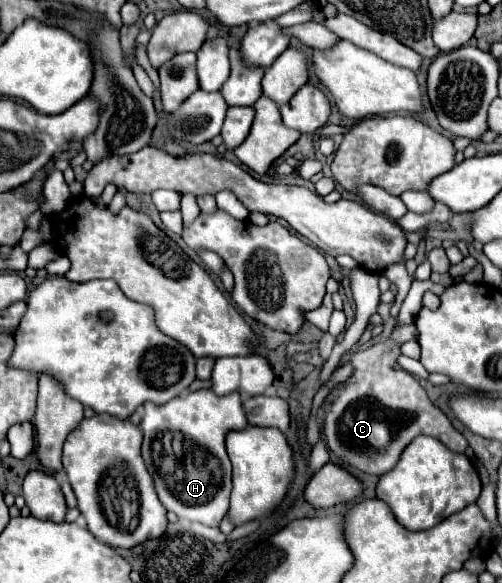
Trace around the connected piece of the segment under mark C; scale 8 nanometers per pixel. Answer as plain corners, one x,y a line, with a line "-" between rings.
399,324
385,342
377,342
365,352
355,352
345,358
355,366
355,372
331,402
323,422
323,438
343,466
381,476
397,464
405,446
419,434
441,440
453,452
463,452
467,448
463,434
457,432
449,418
429,402
419,382
409,372
395,368
401,344
417,340
417,336
419,332
415,324

